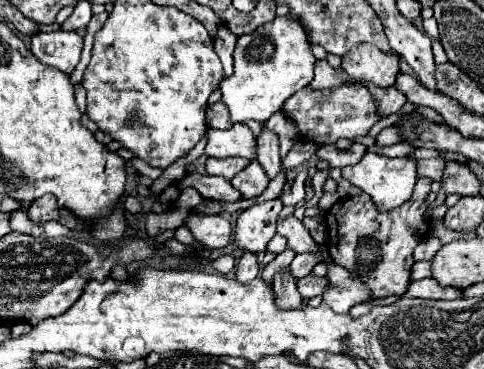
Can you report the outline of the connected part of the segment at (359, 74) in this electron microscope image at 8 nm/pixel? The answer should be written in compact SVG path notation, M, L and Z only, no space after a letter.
M359 44L343 58L343 70L355 80L367 80L381 88L393 86L399 74L399 56L395 52L381 52L373 44Z

